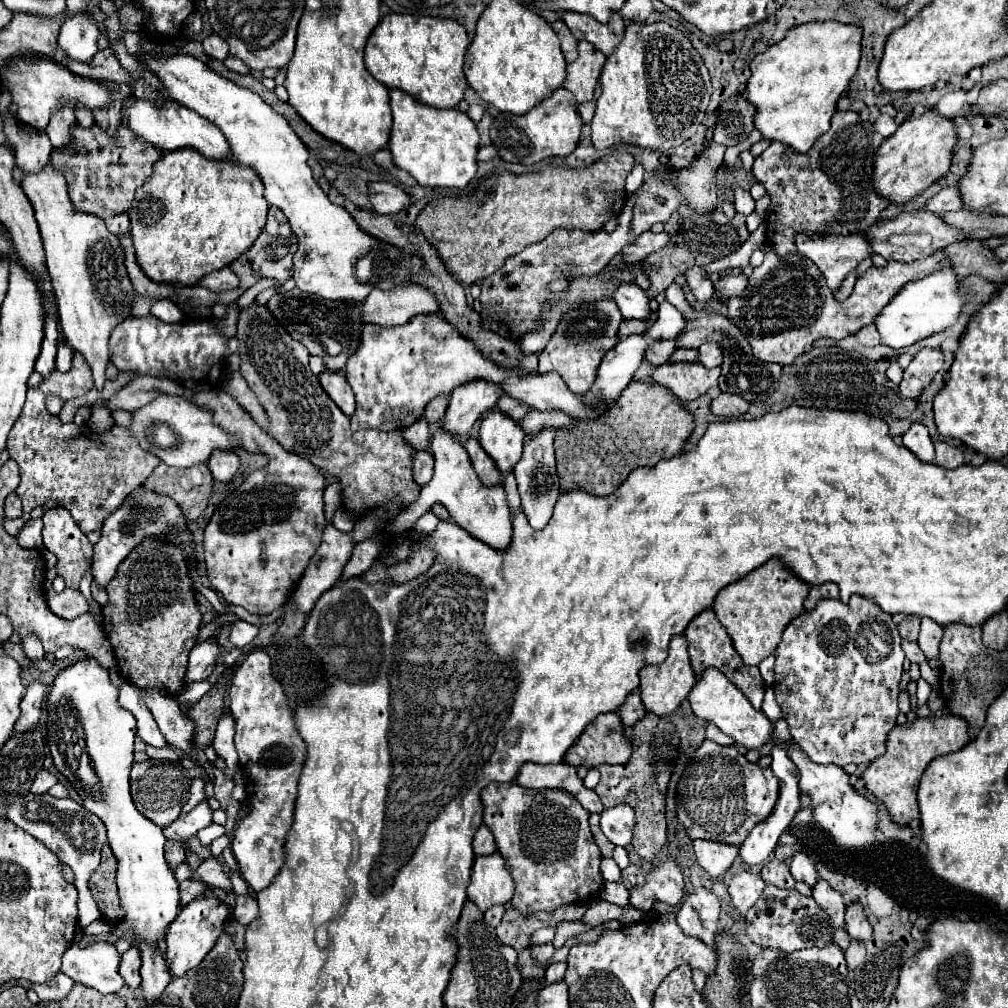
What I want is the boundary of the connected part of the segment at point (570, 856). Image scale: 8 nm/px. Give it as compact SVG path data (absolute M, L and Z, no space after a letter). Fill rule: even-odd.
M515 782L487 784L481 790L483 822L495 836L495 844L505 858L515 880L511 904L523 914L539 910L551 912L563 904L585 902L603 886L599 872L601 852L589 830L589 812L565 790L529 790Z

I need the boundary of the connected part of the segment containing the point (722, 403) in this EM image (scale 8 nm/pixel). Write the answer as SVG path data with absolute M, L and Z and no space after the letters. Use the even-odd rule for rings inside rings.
M719 394L713 402L711 402L711 410L717 416L725 416L725 418L739 418L747 412L749 402L745 402L743 398L735 396L735 394Z

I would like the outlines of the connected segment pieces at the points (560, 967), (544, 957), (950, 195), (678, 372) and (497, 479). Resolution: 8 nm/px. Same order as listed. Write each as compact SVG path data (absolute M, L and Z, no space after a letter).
M555 962L555 964L551 964L549 968L547 968L547 972L545 972L545 982L547 984L551 984L551 982L559 982L559 980L563 980L563 976L565 976L565 962Z
M539 944L539 946L533 946L533 956L535 956L539 962L547 962L553 954L555 954L553 944Z
M949 186L943 188L939 194L935 194L921 210L925 212L933 212L943 216L945 212L953 212L953 210L963 210L963 202L959 198L959 188L957 186Z
M667 362L657 366L651 376L657 384L669 388L681 402L687 402L717 386L719 374L719 368L709 370L699 362Z
M469 438L463 446L465 446L465 450L467 450L469 458L471 458L471 464L473 464L479 480L481 480L483 484L489 484L489 486L501 484L501 480L503 480L501 472L495 468L493 460L491 460L491 458L487 456L487 452L481 448L481 444L477 442L477 438Z

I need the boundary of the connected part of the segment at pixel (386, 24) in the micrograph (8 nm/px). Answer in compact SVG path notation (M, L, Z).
M389 14L385 16L365 46L365 66L369 74L385 84L413 96L433 108L455 108L467 90L463 76L469 38L465 28L449 18Z

